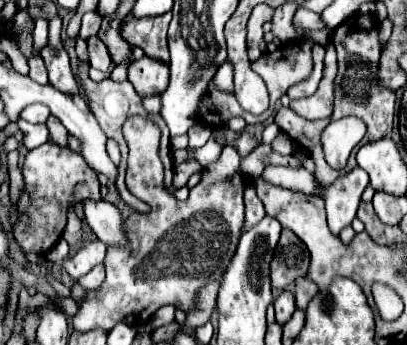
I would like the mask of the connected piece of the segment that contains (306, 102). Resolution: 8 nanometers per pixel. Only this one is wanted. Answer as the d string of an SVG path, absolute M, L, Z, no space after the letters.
M327 45L325 55L325 71L319 83L319 89L311 97L291 101L291 109L301 115L303 119L327 119L333 113L333 91L335 91L335 77L337 77L337 57L335 47Z

